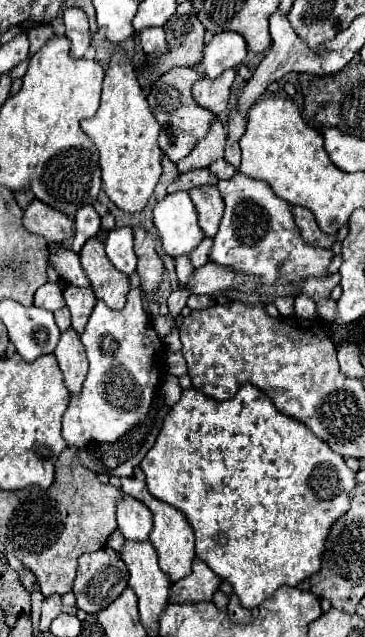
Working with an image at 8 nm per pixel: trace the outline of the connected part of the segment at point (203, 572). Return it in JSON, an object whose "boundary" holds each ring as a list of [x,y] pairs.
{"boundary":[[[194,558],[192,562],[192,572],[184,576],[182,580],[174,582],[170,586],[170,602],[172,604],[188,604],[188,602],[202,602],[202,600],[212,600],[212,594],[220,586],[220,576],[216,576],[208,566]]]}

